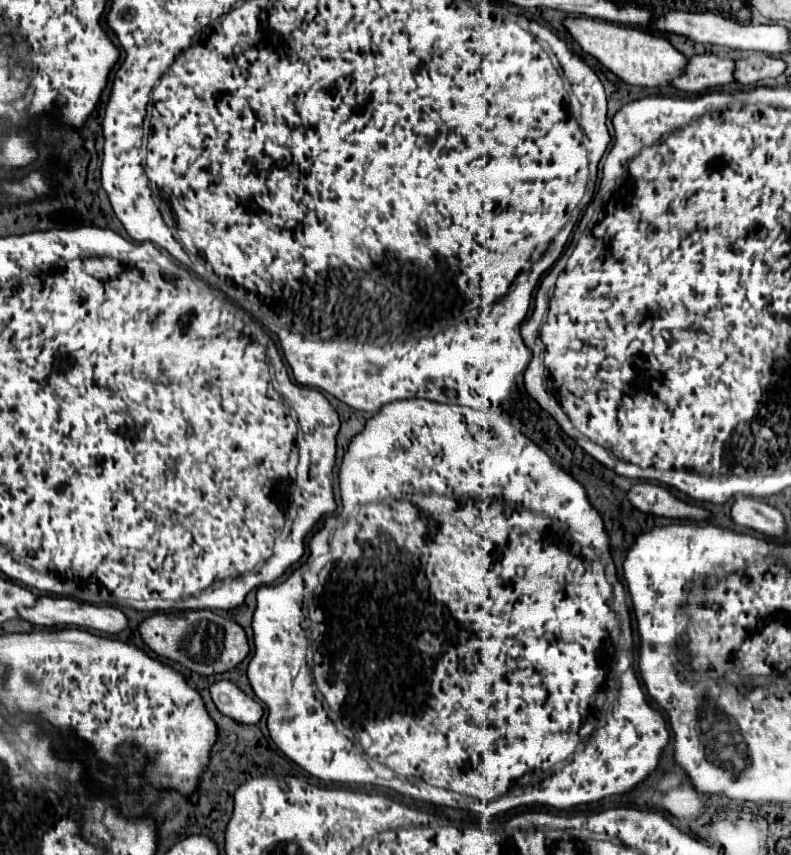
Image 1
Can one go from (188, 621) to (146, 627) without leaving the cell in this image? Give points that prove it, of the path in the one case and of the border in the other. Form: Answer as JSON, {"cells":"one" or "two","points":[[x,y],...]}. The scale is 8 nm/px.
{"cells":"one","points":[[169,631]]}

